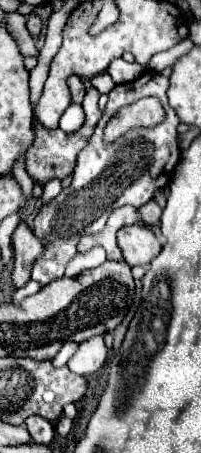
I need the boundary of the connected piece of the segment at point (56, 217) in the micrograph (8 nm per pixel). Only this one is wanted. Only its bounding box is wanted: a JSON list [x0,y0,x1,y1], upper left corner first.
[32,70,180,286]

